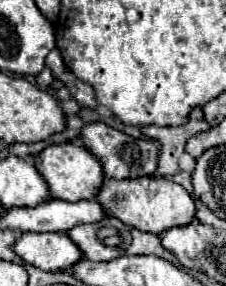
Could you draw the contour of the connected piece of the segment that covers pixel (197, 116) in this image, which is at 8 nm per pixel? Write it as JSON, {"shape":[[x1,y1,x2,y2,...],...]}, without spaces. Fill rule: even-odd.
{"shape":[[196,107,190,113,190,121,186,125,180,125,180,127,156,127,156,125,142,127,142,133,146,137,156,139,162,145,160,165,158,165,158,171,154,173,154,179,170,179,170,177,174,177,180,171,178,169,178,159,184,153,186,141,190,137,194,137,196,133,202,133,206,129,210,129,210,125,204,119,204,113,202,113,200,107]]}

